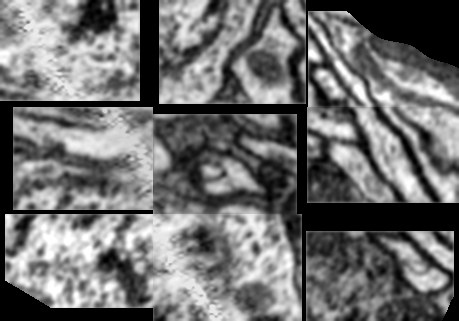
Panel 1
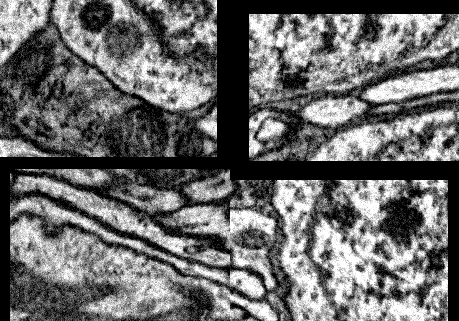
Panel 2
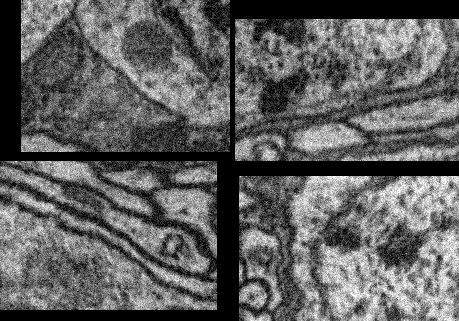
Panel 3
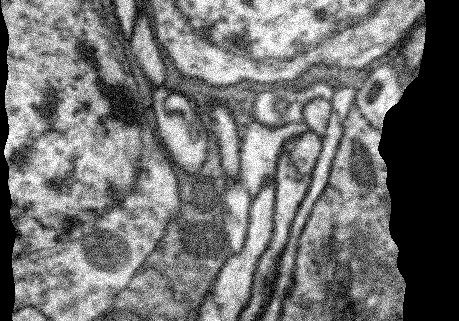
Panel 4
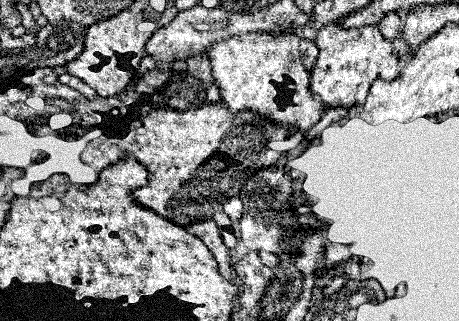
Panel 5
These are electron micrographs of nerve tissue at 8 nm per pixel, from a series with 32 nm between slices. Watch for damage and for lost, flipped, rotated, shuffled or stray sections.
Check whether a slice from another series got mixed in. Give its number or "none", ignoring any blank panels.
5

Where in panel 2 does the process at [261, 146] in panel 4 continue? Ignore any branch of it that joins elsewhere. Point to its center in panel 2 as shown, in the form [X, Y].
[200, 220]

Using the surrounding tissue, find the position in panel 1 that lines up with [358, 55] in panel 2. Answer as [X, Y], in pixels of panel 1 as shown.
[119, 204]

